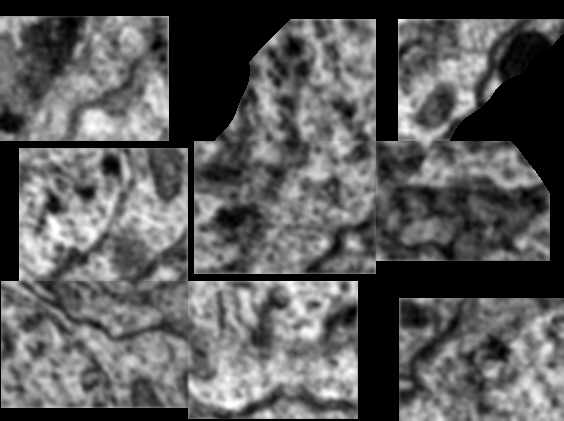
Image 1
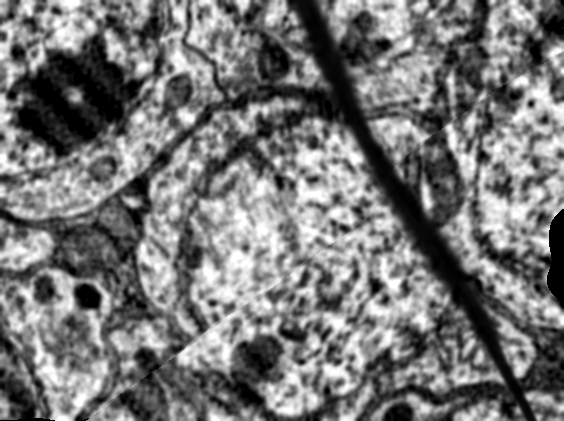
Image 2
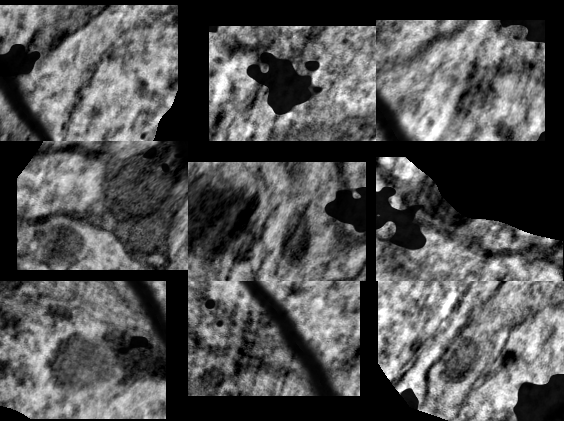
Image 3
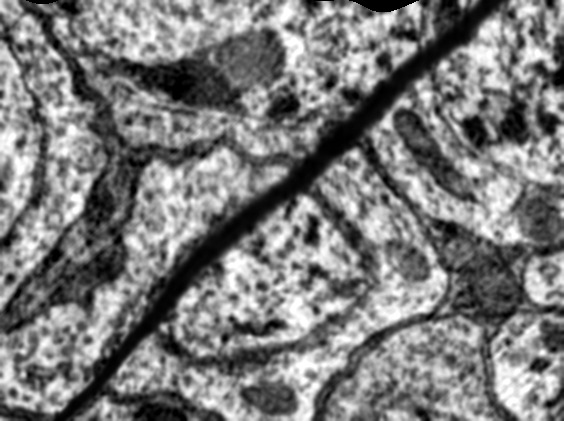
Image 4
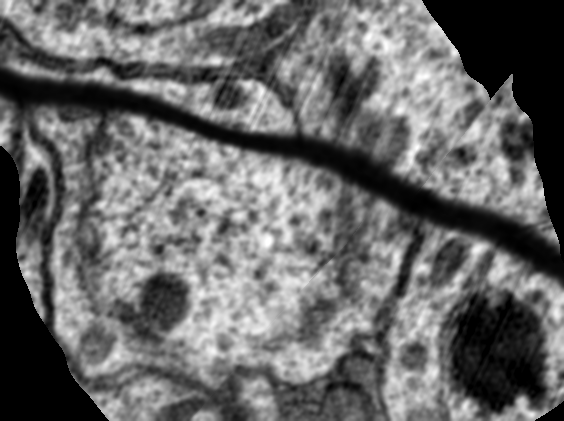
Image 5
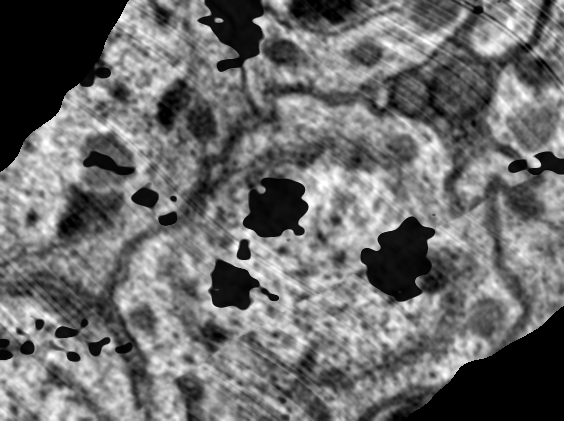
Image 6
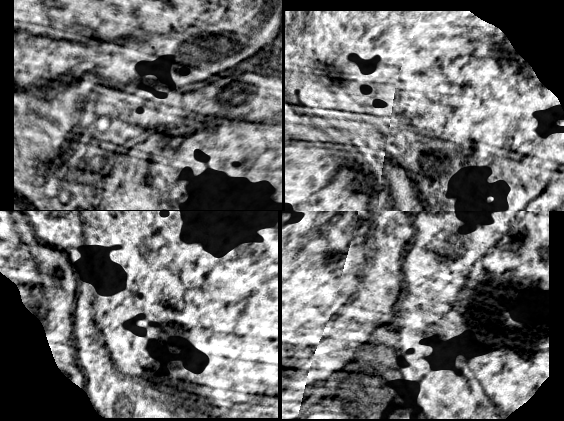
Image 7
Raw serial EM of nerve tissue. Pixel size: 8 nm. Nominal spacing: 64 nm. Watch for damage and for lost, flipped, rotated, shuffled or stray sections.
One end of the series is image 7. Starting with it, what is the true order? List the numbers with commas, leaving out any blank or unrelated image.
7, 2, 5, 6, 3, 4, 1

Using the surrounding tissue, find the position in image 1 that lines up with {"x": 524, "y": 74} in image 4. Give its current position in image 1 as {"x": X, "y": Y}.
{"x": 33, "y": 159}

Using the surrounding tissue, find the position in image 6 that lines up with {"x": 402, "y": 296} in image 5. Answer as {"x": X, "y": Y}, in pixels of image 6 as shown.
{"x": 313, "y": 81}

